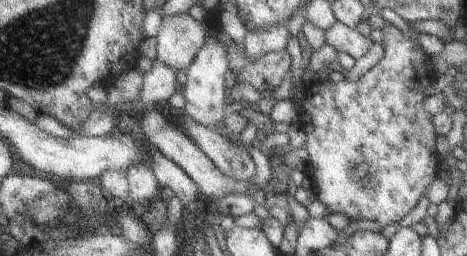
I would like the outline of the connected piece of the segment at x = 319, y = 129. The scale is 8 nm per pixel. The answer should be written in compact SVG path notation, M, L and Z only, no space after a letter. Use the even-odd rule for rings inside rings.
M385 23L381 31L383 35L381 43L384 49L384 56L381 56L382 58L380 58L372 68L366 70L366 72L364 72L359 78L350 82L345 79L333 82L326 78L317 78L307 84L304 100L299 107L300 109L298 109L298 125L302 127L305 133L304 148L306 148L308 153L308 169L306 172L307 177L312 181L312 184L314 184L316 194L315 199L318 200L320 204L324 204L330 212L342 214L342 216L346 216L346 218L374 220L374 222L378 222L378 224L384 227L388 226L388 224L398 222L398 220L400 220L409 210L416 206L418 200L422 197L424 190L426 190L426 186L438 176L438 156L434 147L436 135L438 134L436 134L431 123L432 115L429 112L426 112L422 105L423 100L428 97L430 92L424 90L422 87L420 74L418 74L416 68L422 68L422 76L424 76L424 80L430 78L431 82L434 82L434 78L438 77L438 69L440 65L439 61L430 55L428 56L428 54L422 50L422 46L420 46L417 39L413 39L407 34L401 32L398 28L392 26L392 24ZM358 162L364 162L364 164L368 164L368 166L374 166L374 172L368 176L368 182L366 182L366 184L364 184L362 180L354 180L354 178L350 178L350 170L352 170Z

